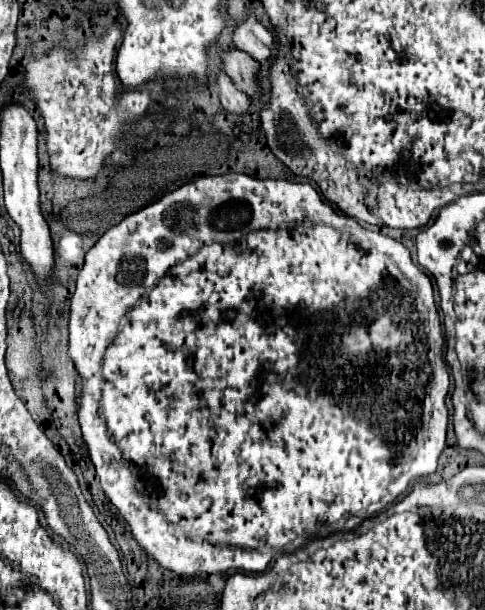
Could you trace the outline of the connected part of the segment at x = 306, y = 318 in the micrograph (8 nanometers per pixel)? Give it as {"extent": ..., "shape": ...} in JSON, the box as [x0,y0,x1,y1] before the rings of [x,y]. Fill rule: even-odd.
{"extent":[68,174,450,576],"shape":[[[222,174],[222,176],[204,176],[204,178],[196,178],[184,186],[180,186],[178,190],[166,194],[162,200],[126,216],[120,224],[112,226],[100,240],[98,244],[94,244],[88,254],[86,254],[86,262],[78,274],[76,280],[76,292],[72,296],[70,302],[70,344],[68,344],[68,354],[74,362],[76,372],[82,376],[82,380],[90,380],[92,376],[96,376],[96,368],[100,368],[100,390],[96,390],[94,394],[82,394],[80,400],[80,408],[78,408],[78,418],[80,418],[80,426],[82,426],[82,436],[84,442],[88,446],[92,464],[96,466],[96,474],[100,478],[102,490],[104,494],[110,498],[110,502],[118,508],[120,516],[130,524],[132,536],[134,540],[144,548],[144,552],[156,560],[162,568],[172,570],[176,574],[188,576],[188,574],[196,574],[196,572],[204,572],[204,574],[216,574],[216,572],[226,572],[230,568],[234,570],[246,570],[246,572],[264,572],[268,568],[270,562],[275,560],[279,555],[285,552],[296,552],[298,548],[304,548],[310,540],[324,539],[337,531],[349,531],[358,527],[365,519],[370,518],[385,509],[388,504],[392,504],[396,500],[396,496],[400,496],[410,482],[418,482],[422,478],[426,478],[428,474],[436,472],[438,466],[438,458],[446,446],[446,428],[448,428],[448,408],[446,408],[446,394],[450,390],[450,366],[444,358],[444,334],[442,334],[442,324],[440,324],[440,316],[434,304],[434,288],[430,278],[412,262],[410,252],[394,238],[388,238],[380,232],[368,230],[364,226],[360,226],[354,218],[348,218],[346,214],[338,212],[332,204],[324,202],[316,190],[310,184],[300,184],[300,182],[288,182],[288,180],[260,180],[260,178],[252,178],[246,174]],[[382,316],[388,316],[388,326],[382,326],[380,332],[376,332],[374,324],[378,324],[378,320]],[[156,472],[170,472],[174,474],[174,490],[166,490],[164,500],[158,498],[158,488],[156,488]]]}

